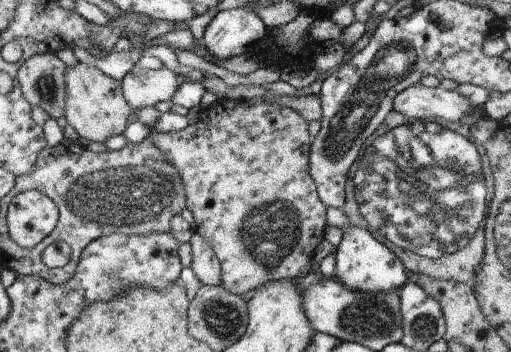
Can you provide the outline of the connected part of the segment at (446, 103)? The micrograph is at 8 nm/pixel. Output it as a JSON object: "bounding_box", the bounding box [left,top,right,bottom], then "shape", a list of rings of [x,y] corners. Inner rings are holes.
{"bounding_box":[393,82,475,123],"shape":[[[421,82],[399,92],[393,101],[393,111],[401,113],[409,121],[446,119],[457,123],[465,115],[473,113],[475,107],[465,95],[459,95],[455,90],[439,86],[430,88]]]}

